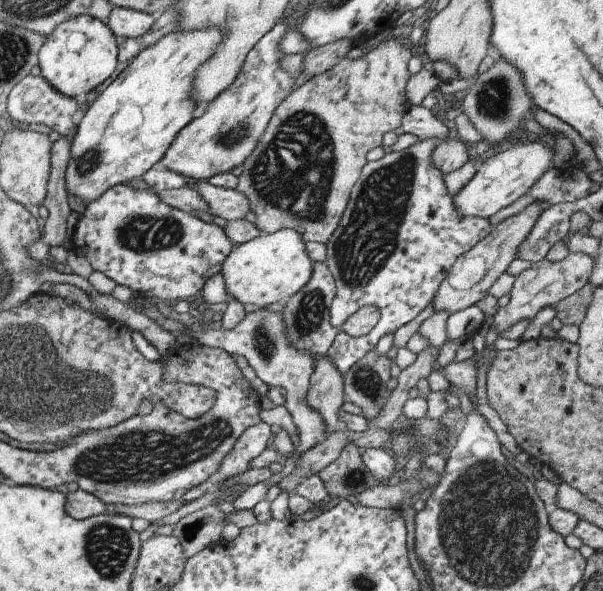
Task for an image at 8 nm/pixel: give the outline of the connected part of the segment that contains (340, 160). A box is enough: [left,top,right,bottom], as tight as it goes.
[235,35,416,243]

